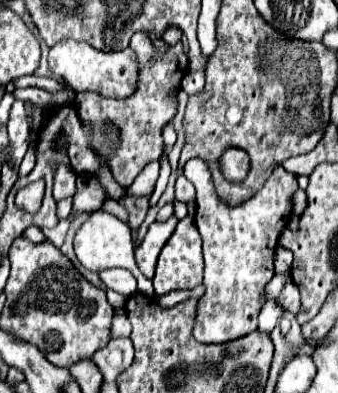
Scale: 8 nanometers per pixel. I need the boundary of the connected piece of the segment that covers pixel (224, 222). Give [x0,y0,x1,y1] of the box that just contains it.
[184,159,298,345]

